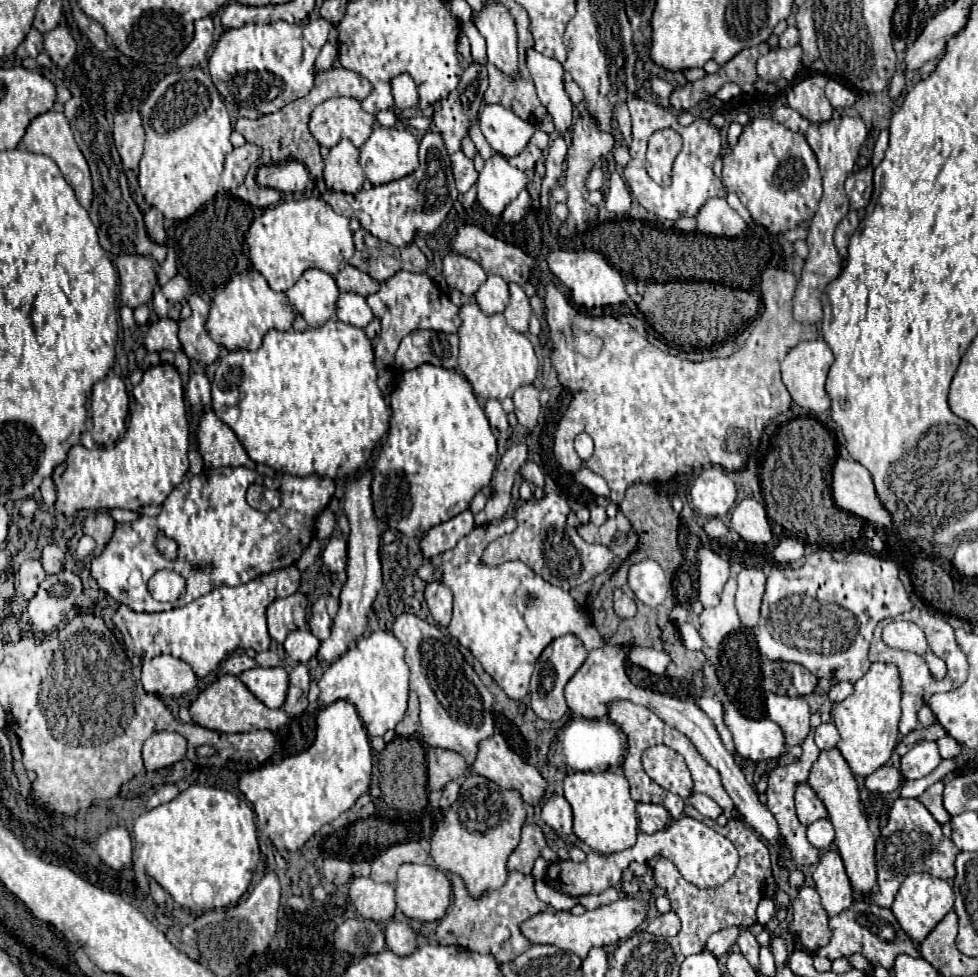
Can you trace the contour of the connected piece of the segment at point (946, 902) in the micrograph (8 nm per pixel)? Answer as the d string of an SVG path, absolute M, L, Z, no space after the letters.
M913 873L909 875L903 885L899 887L895 901L893 901L893 915L899 921L899 925L903 927L903 931L907 935L911 935L911 939L915 943L921 943L929 931L953 909L953 891L949 887L949 883L945 879L939 877L931 877L931 875L923 875L923 873Z

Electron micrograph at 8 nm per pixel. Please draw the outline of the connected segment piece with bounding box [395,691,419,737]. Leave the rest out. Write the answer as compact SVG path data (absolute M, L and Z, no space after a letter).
M411 691L409 693L409 709L407 709L403 721L395 727L395 733L401 737L409 737L409 735L415 735L417 731L419 731L419 699Z

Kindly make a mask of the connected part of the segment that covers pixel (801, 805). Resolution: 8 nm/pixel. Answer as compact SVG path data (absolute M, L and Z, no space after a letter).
M799 785L795 793L795 807L797 807L797 817L801 825L811 825L817 819L827 819L827 809L823 801L817 797L817 793L807 785Z

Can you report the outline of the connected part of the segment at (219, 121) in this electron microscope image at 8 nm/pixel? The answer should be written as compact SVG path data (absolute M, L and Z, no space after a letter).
M193 67L165 75L145 99L141 107L141 117L145 129L145 151L139 161L139 187L145 195L145 201L159 209L165 219L187 219L201 205L215 197L223 173L225 155L233 149L229 141L233 129L227 107L219 91L215 89L209 73L201 67Z

